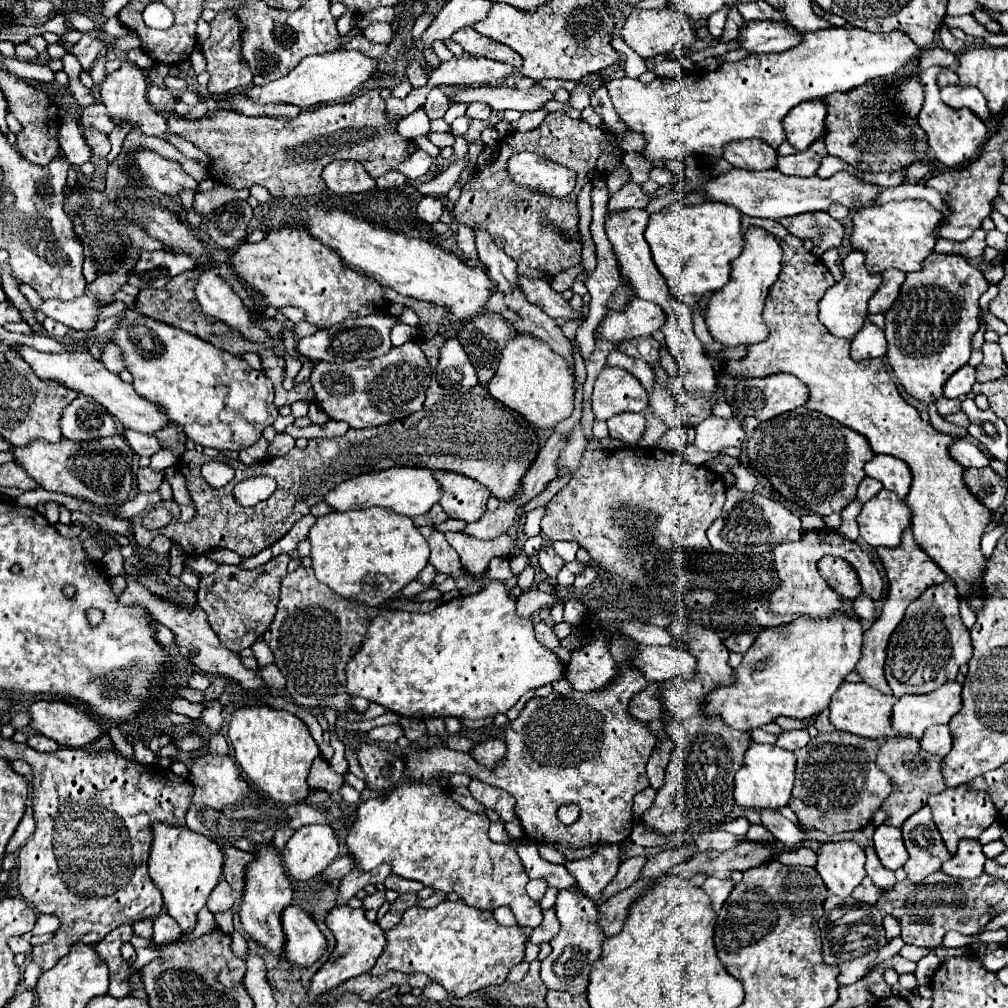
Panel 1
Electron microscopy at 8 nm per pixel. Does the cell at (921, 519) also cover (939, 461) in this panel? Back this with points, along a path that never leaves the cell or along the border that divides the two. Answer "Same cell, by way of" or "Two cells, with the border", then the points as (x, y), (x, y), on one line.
Same cell, by way of (925, 490)

